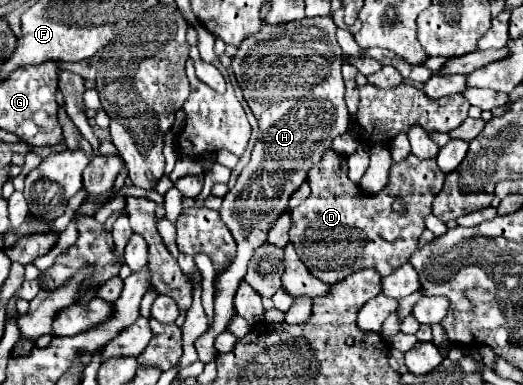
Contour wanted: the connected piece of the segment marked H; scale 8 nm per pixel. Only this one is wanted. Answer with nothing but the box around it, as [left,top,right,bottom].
[195,16,349,362]

